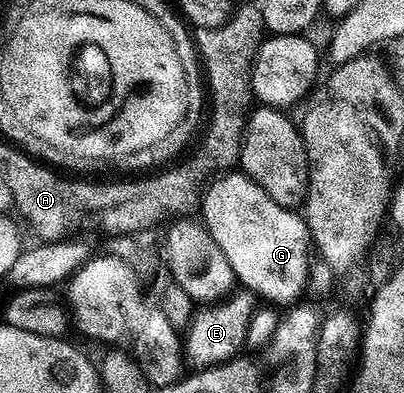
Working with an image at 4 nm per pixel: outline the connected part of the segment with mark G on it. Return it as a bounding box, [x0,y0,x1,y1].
[201,170,312,306]

